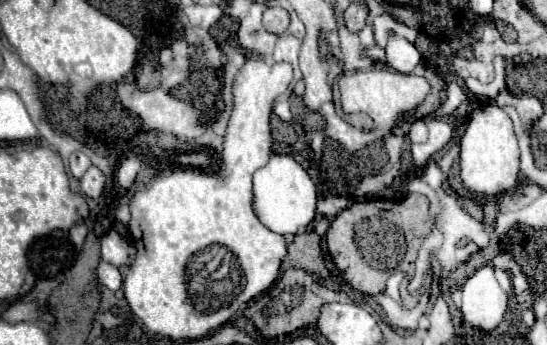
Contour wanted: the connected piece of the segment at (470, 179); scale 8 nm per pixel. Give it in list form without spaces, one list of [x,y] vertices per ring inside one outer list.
[[[498,105],[478,107],[464,129],[460,139],[460,179],[464,187],[476,195],[500,195],[518,181],[518,139],[512,119]]]

